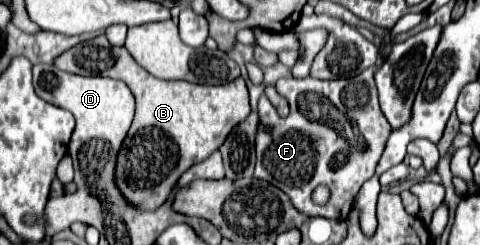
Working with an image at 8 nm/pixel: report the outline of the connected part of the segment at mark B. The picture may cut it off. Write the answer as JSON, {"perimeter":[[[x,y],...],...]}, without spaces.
{"perimeter":[[[105,35],[79,43],[55,61],[55,67],[77,75],[97,75],[125,81],[135,97],[135,117],[123,139],[115,163],[115,183],[121,197],[141,211],[153,211],[167,201],[177,179],[193,163],[207,159],[245,115],[249,115],[249,93],[239,77],[225,85],[193,85],[189,81],[163,81],[135,63],[125,47],[111,45]]]}

